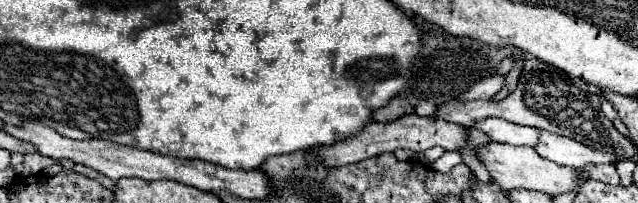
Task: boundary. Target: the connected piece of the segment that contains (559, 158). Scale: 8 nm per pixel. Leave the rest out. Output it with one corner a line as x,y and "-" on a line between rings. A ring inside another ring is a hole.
550,131
540,133
540,143
536,151
548,161
574,169
582,169
590,163
616,163
618,159
618,155
614,155
612,151
598,151
584,143
578,143
576,139
554,135

